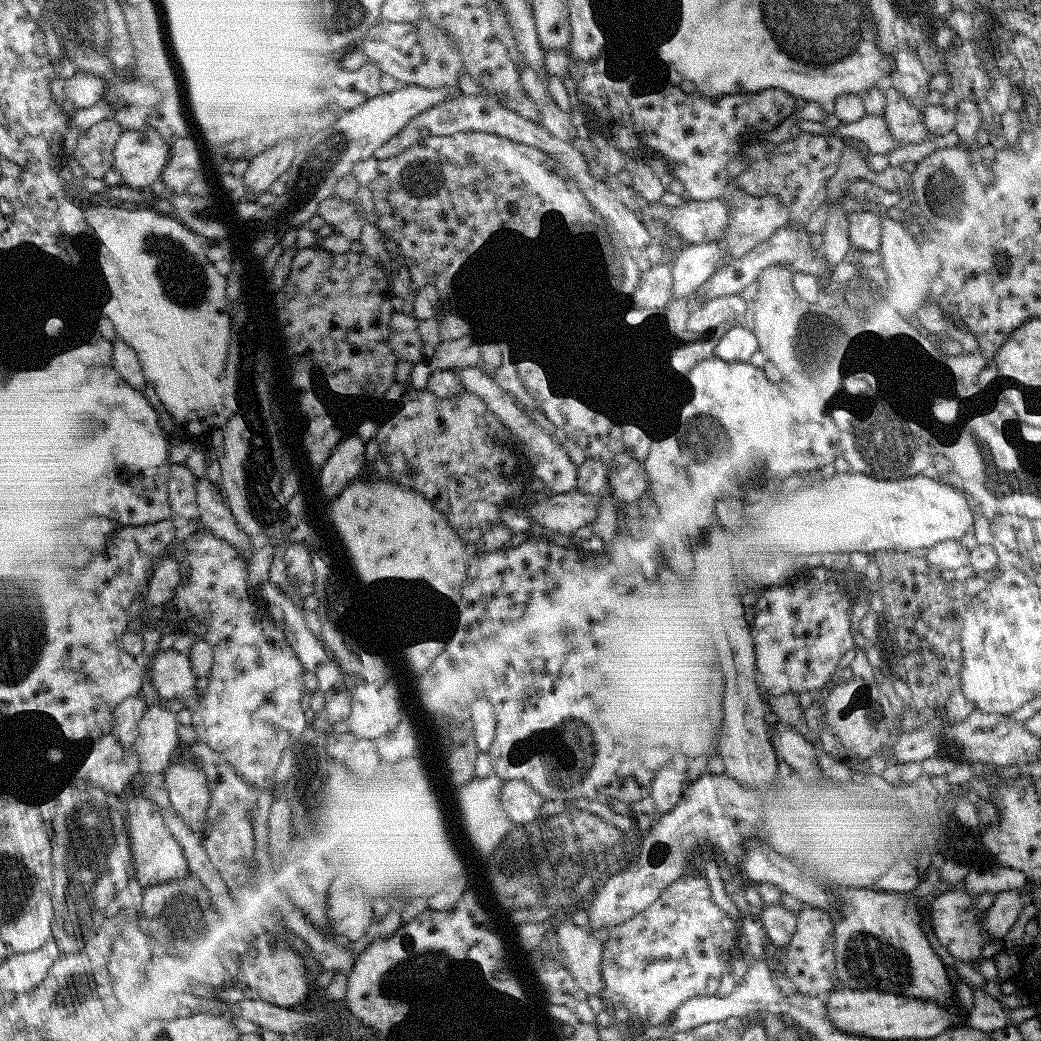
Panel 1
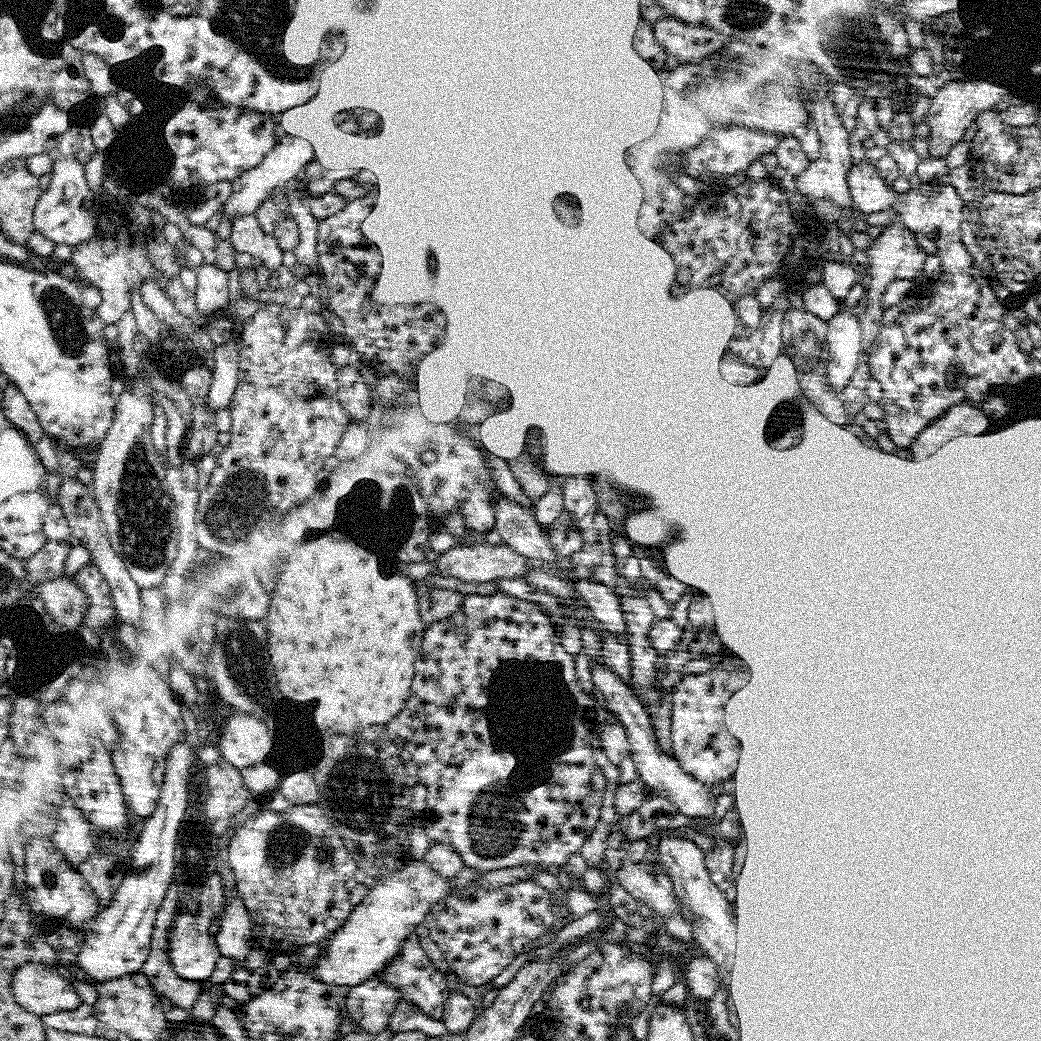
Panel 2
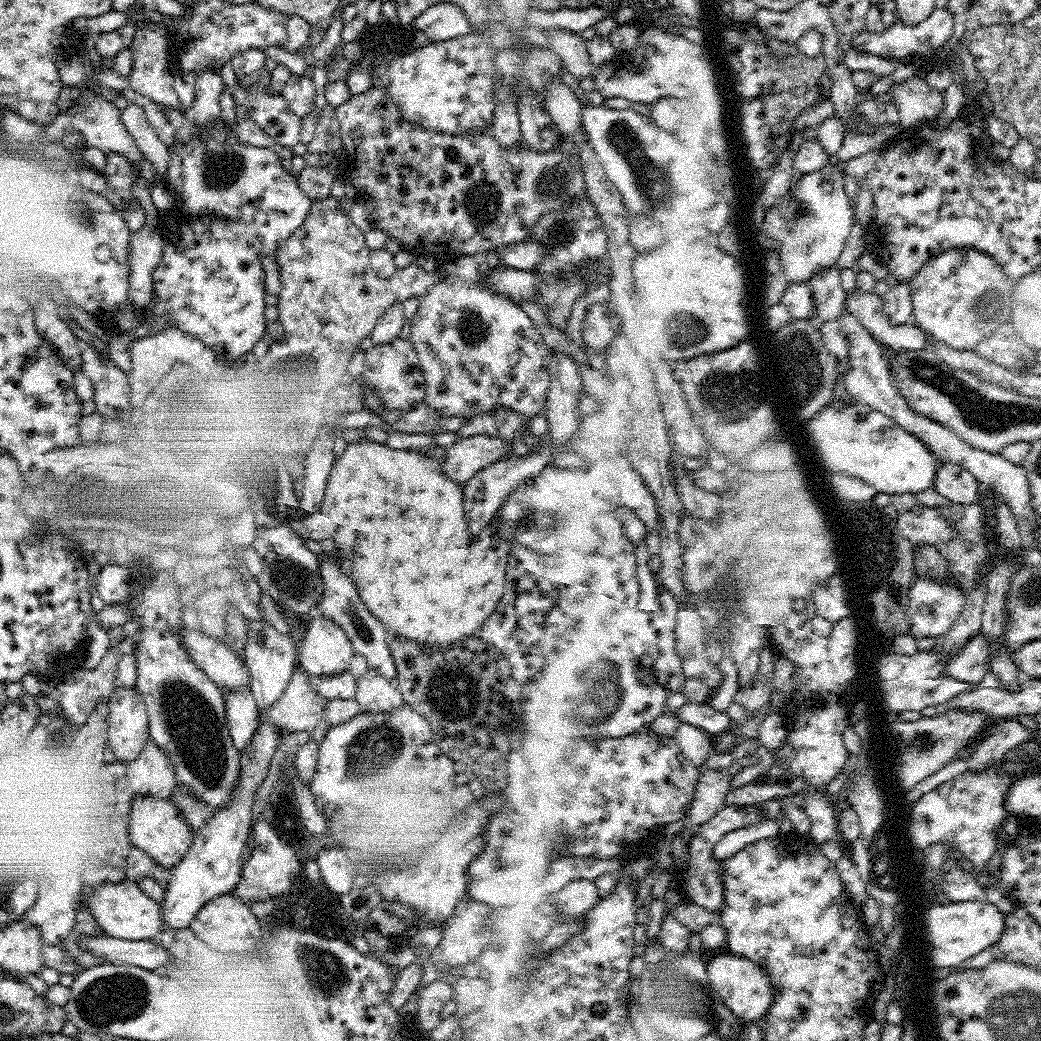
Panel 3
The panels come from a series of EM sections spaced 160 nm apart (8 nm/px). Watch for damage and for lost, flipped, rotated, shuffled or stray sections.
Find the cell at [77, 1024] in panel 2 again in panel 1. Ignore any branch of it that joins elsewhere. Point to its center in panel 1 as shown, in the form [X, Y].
[127, 965]

